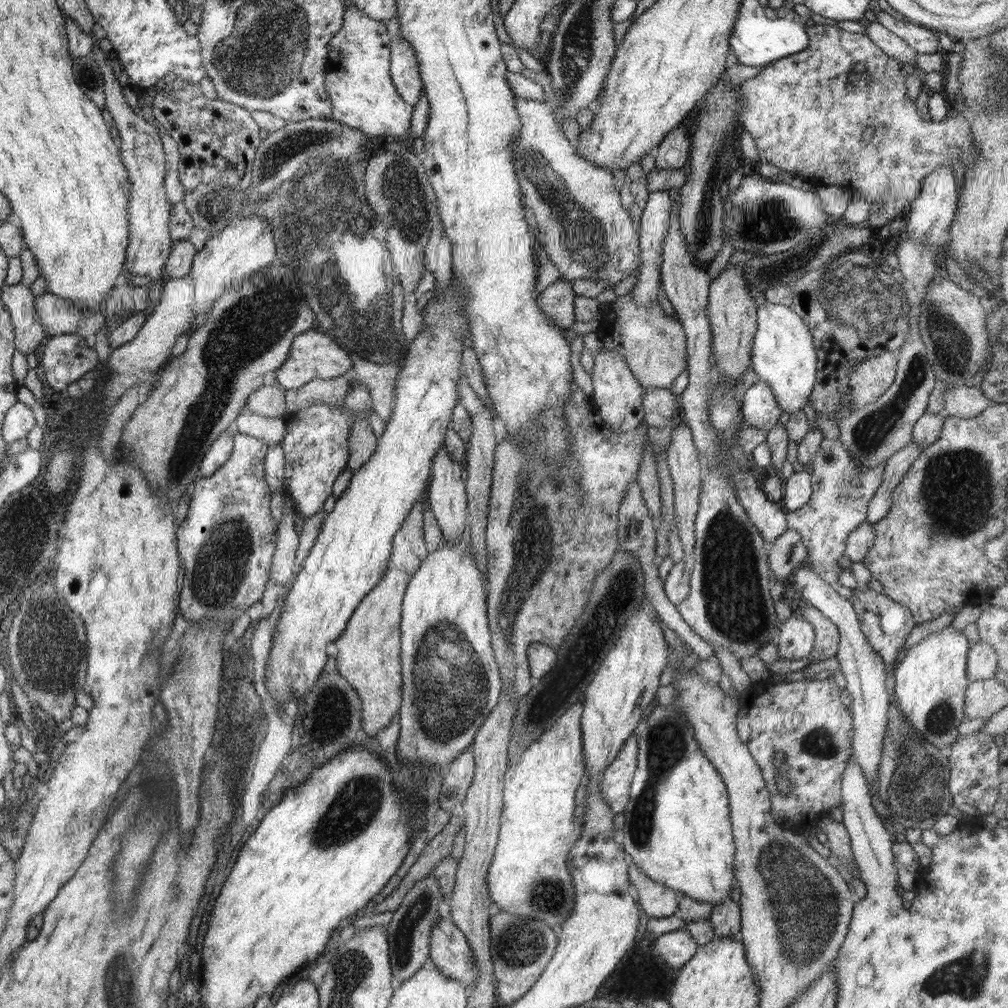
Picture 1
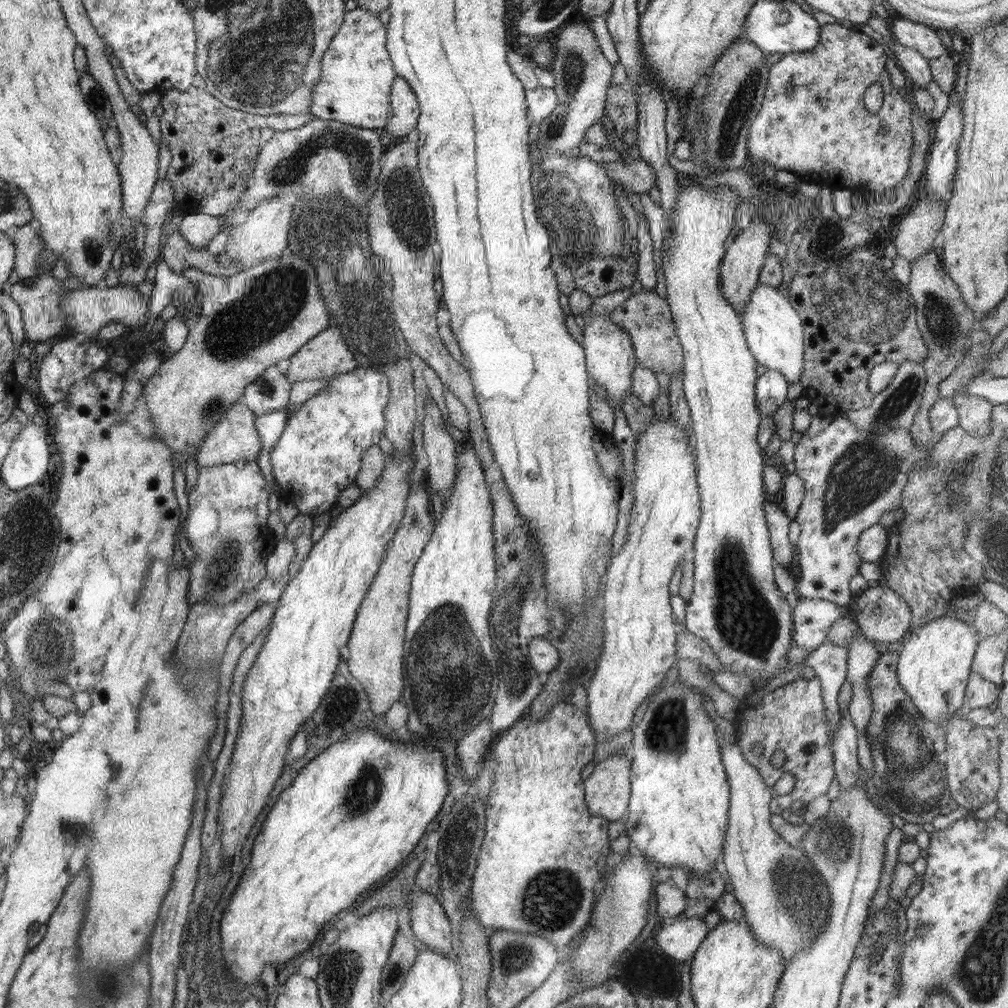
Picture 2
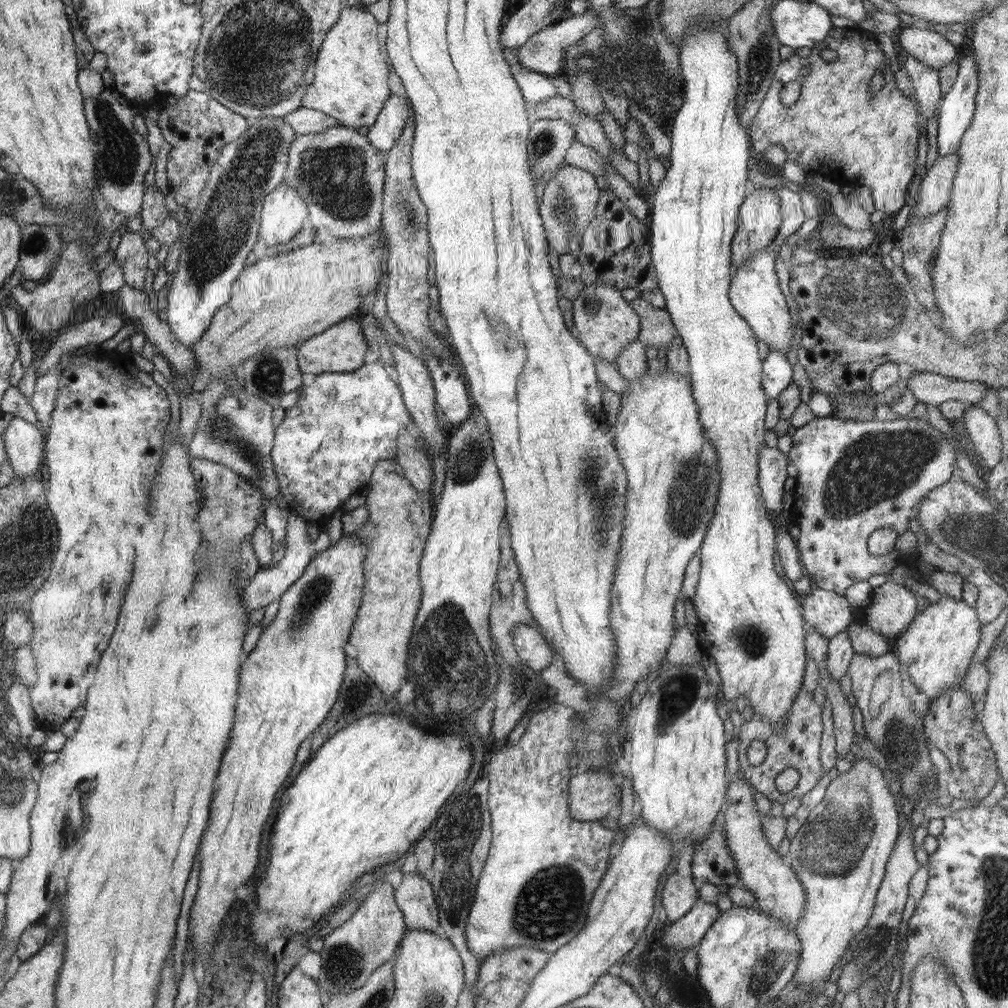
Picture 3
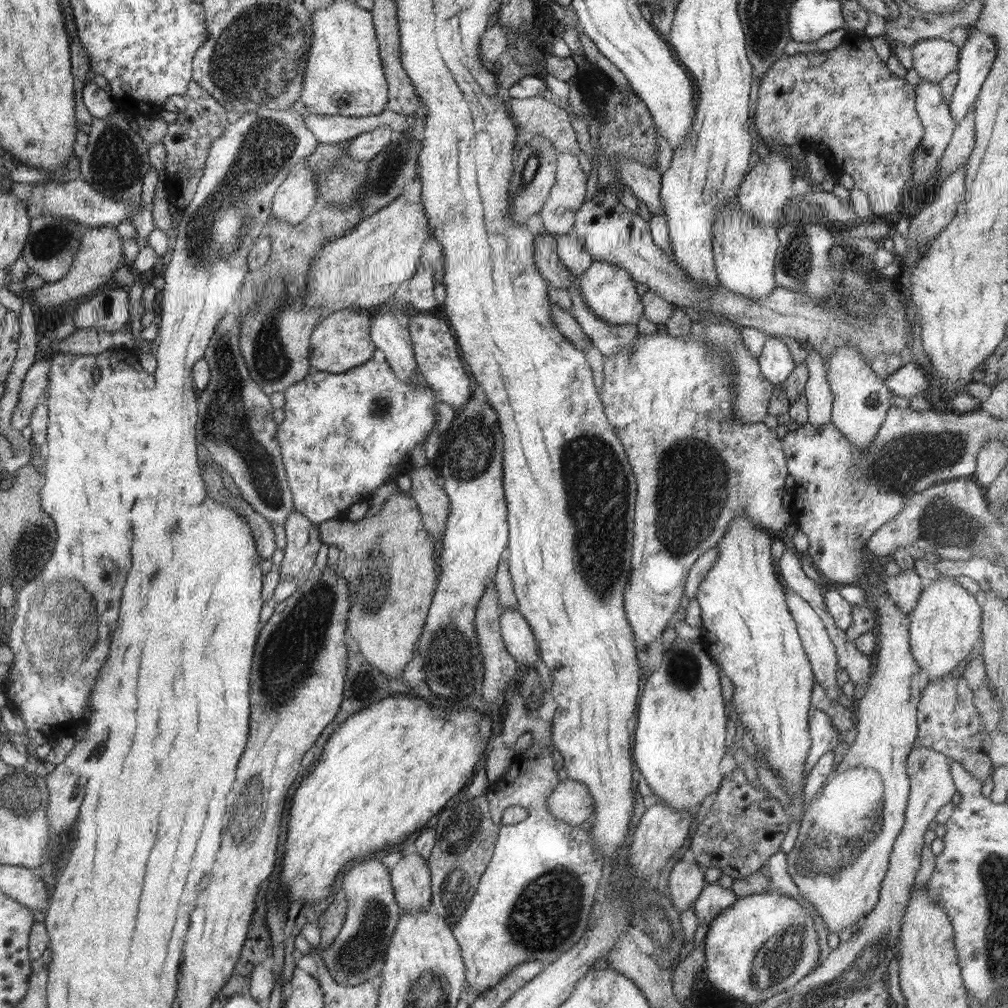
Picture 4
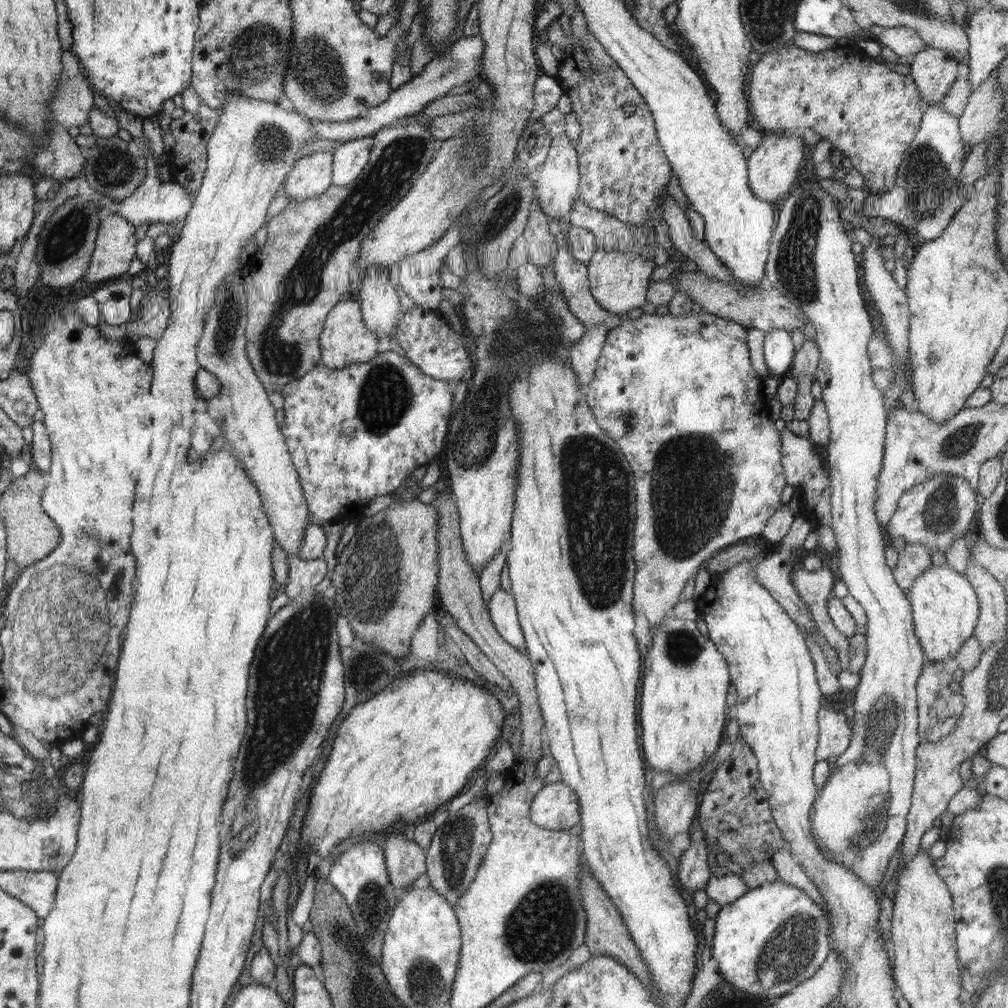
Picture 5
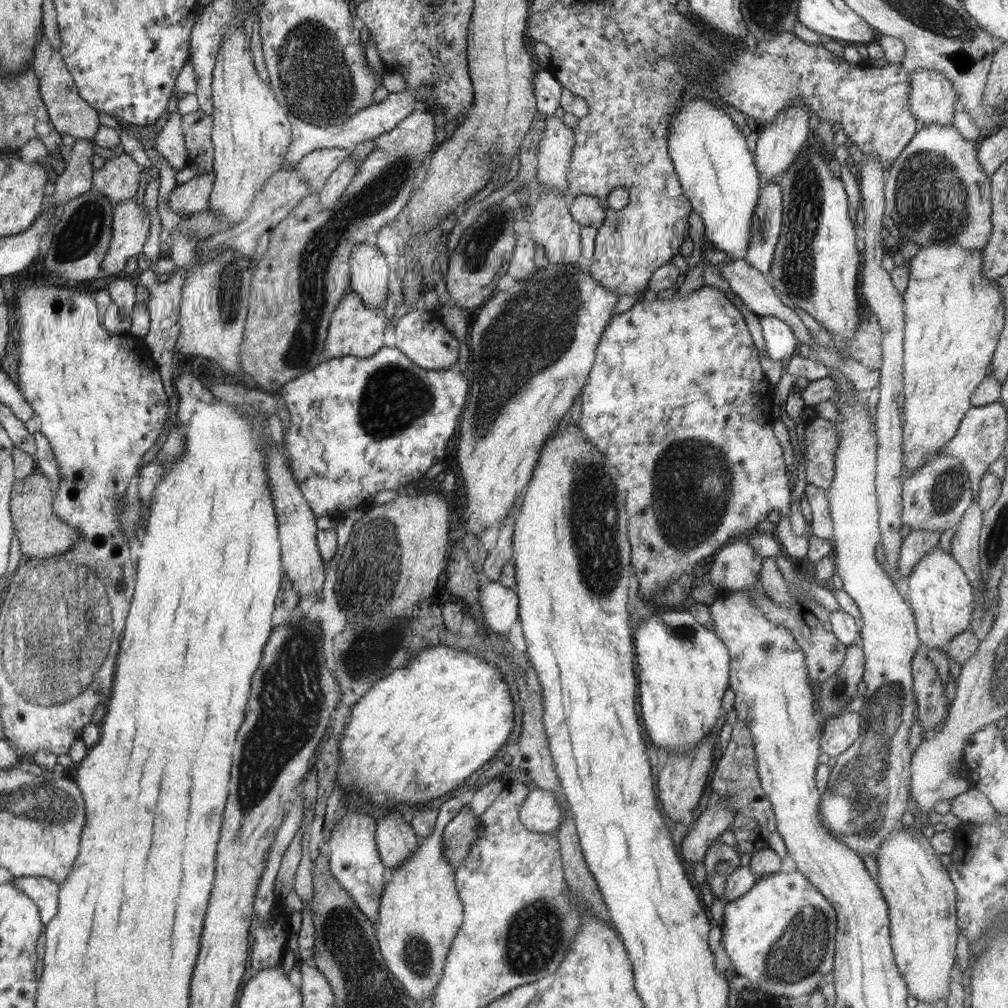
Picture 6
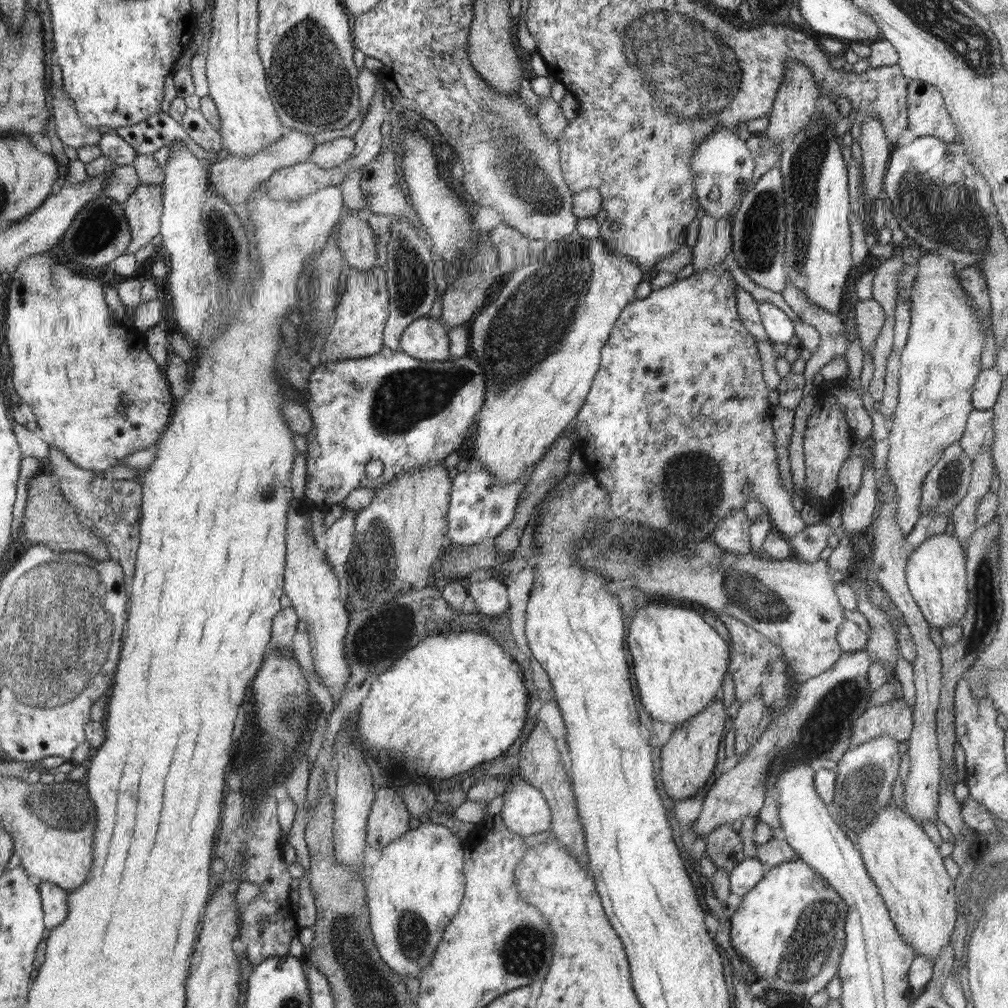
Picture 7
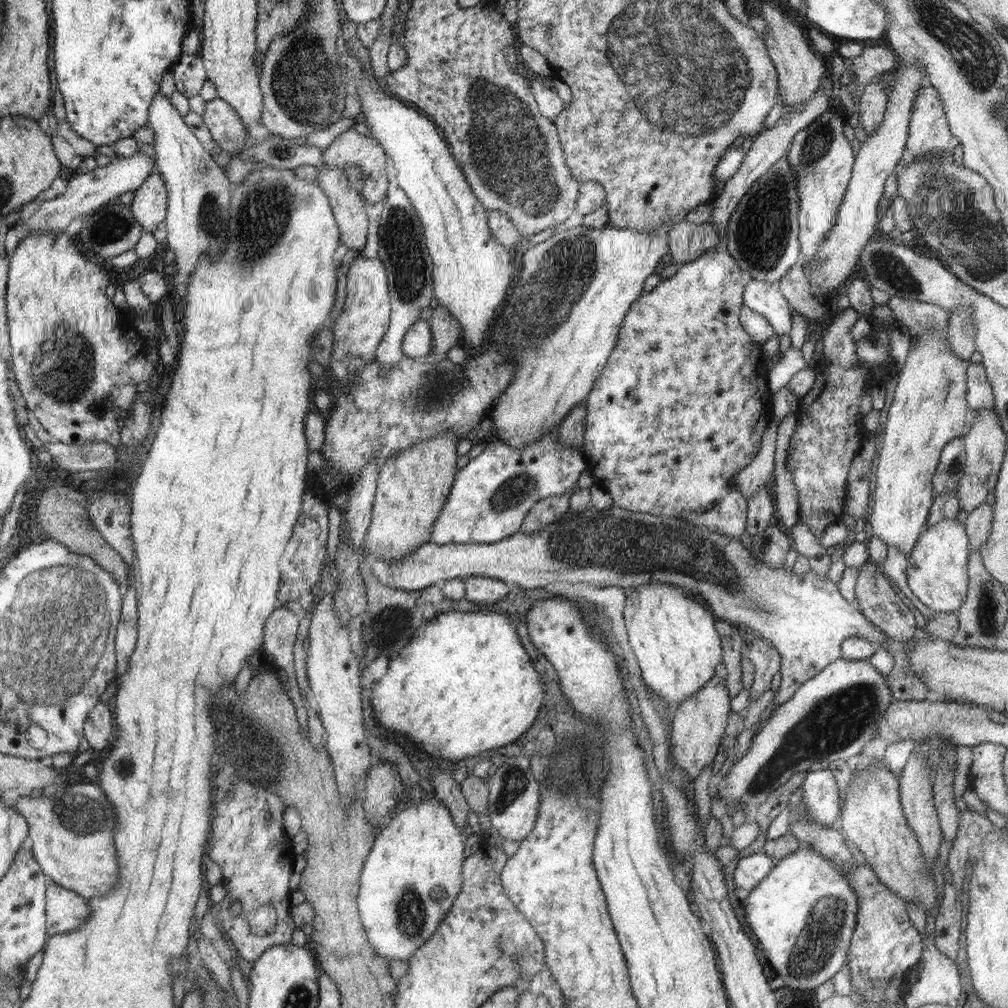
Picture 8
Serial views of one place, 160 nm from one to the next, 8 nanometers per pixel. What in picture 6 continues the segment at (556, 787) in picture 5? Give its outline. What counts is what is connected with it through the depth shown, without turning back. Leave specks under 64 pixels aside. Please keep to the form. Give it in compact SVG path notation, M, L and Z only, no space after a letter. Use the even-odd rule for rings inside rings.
M538 787L523 800L519 817L528 830L547 834L563 823L563 806L552 791Z

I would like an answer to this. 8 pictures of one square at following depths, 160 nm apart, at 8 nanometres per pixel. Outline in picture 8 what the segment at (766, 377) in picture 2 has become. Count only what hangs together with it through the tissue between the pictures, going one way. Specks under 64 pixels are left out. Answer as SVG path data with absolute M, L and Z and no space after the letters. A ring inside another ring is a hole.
M752 279L744 288L743 301L748 308L766 318L777 336L789 334L792 328L792 308L776 285Z

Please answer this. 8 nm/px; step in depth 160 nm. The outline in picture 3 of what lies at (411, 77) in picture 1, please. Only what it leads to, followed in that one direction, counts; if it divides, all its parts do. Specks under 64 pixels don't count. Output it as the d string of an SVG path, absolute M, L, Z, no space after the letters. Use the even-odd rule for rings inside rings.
M393 94L377 116L377 122L368 127L368 144L387 154L401 138L410 116L413 116L413 109L409 100L399 94Z

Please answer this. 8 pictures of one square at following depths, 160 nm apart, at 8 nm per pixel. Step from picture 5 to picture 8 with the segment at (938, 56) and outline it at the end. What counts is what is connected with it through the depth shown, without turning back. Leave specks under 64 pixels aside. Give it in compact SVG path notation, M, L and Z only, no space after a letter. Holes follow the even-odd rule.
M920 86L915 92L909 118L906 157L924 158L930 152L953 152L960 144L950 130L938 91Z

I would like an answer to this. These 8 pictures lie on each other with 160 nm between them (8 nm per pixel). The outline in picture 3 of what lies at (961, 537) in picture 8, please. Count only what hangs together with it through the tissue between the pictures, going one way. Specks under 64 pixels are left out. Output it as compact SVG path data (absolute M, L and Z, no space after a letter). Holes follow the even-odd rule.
M948 593L942 596L940 601L918 612L910 627L896 638L896 652L898 652L899 663L906 669L907 674L904 677L907 683L912 683L920 692L926 694L929 700L935 700L947 690L959 688L972 664L971 660L981 640L983 628L980 620L977 619L974 607L970 607L963 600L950 598Z

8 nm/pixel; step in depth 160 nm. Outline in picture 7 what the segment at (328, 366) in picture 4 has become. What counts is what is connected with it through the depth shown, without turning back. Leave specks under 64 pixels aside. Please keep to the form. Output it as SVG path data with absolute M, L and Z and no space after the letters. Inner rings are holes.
M360 268L348 270L346 288L337 306L334 326L326 340L323 358L328 361L343 361L346 359L365 359L382 351L382 332L388 318L388 288L386 288L387 271L373 268L366 272Z

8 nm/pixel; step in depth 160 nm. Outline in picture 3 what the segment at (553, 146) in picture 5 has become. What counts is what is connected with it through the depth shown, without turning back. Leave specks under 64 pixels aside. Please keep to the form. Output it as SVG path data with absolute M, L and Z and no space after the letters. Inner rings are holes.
M567 167L554 175L546 184L539 213L543 220L550 253L572 254L577 258L583 232L595 219L595 212L600 200L601 190L596 183L596 177L590 172L578 167Z

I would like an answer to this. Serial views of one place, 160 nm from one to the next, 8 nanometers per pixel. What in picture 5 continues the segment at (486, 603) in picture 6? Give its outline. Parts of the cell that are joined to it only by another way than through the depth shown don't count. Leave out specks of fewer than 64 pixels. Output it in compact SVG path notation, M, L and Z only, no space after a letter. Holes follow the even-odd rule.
M498 590L487 601L487 609L495 630L510 646L522 651L526 648L525 636L520 627L517 606L512 593Z

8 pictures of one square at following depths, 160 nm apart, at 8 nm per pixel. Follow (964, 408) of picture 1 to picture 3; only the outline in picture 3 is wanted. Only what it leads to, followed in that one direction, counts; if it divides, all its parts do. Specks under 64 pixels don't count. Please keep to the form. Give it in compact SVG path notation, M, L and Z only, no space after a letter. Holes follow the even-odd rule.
M972 405L964 411L964 428L976 454L985 460L986 466L994 468L1002 459L1003 440L996 419L979 405Z

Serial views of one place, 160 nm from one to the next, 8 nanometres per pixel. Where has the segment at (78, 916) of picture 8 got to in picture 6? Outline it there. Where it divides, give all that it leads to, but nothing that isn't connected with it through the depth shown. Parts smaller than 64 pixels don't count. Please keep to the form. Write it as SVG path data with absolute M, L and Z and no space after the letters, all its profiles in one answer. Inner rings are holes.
M29 876L13 877L12 882L38 905L41 920L45 924L48 924L57 915L60 904L58 881L43 876Z

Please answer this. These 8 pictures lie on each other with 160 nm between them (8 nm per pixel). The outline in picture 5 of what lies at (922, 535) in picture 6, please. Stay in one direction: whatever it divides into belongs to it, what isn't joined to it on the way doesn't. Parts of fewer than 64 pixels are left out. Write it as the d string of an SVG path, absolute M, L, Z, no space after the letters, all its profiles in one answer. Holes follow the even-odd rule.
M921 542L907 544L900 552L893 575L905 593L912 588L918 576L932 567L931 554L929 548L926 548Z

